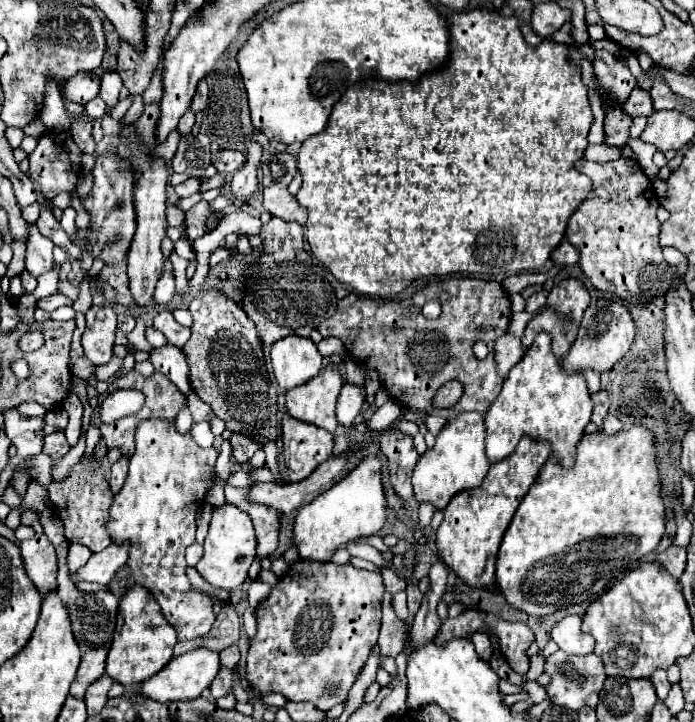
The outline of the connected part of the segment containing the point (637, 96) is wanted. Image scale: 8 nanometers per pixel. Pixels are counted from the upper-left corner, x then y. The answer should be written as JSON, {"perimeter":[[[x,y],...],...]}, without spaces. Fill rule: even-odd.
{"perimeter":[[[635,88],[631,92],[631,96],[627,98],[627,102],[623,104],[623,112],[627,112],[631,118],[637,118],[637,116],[647,118],[647,116],[651,116],[653,114],[653,104],[651,104],[649,92]]]}

